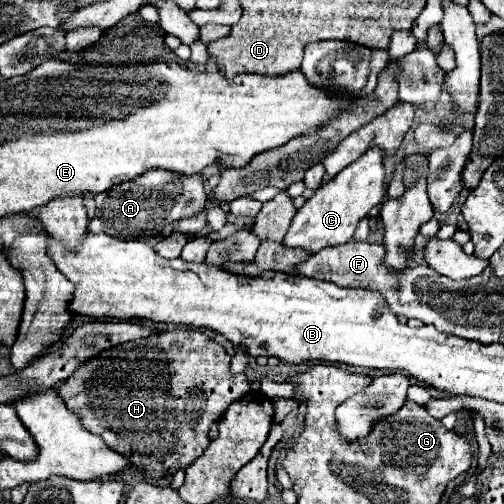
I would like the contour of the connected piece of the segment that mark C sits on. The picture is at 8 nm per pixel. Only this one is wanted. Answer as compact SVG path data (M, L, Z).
M370 148L364 156L348 164L304 202L304 206L292 218L292 224L282 244L286 248L302 248L310 254L320 252L328 246L346 244L352 238L358 222L370 212L370 208L380 204L384 194L384 158L378 148Z

